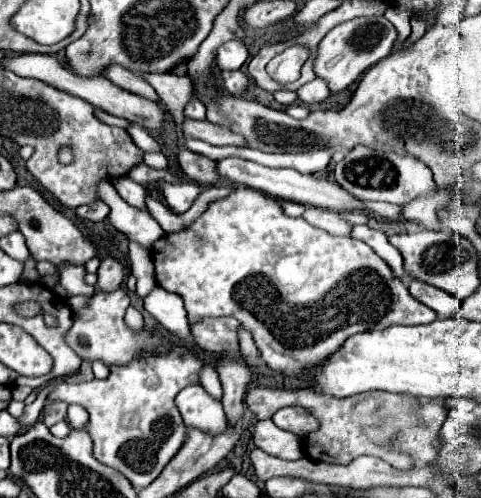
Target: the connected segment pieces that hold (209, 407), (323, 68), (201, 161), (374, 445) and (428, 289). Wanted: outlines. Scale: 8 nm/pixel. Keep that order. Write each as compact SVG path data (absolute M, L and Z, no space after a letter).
M195 384L195 386L183 388L177 394L175 402L187 428L197 428L211 436L217 436L227 428L227 418L221 402L211 398L203 390L203 386Z
M353 18L345 24L335 26L321 42L315 58L315 74L325 80L331 92L341 92L349 88L367 68L391 54L393 42L397 40L397 30L387 18Z
M179 150L177 158L179 158L179 164L181 164L181 170L193 182L199 182L199 184L221 182L221 176L217 176L217 162L215 160L201 156L201 154L195 154L191 150Z
M253 386L245 394L245 404L259 420L271 418L279 408L285 408L285 406L307 408L321 422L321 428L317 432L311 432L305 438L305 448L309 450L309 458L313 458L313 460L349 464L357 456L369 454L369 456L377 456L377 458L389 462L397 470L415 468L413 458L409 454L401 452L393 444L397 434L403 428L415 424L411 410L417 406L417 402L407 398L405 394L391 394L391 392L377 390L377 392L365 392L365 394L357 394L357 396L349 396L349 398L335 398L329 394L321 394L313 388L285 390L285 388Z
M409 278L409 292L411 292L411 296L415 300L419 300L425 306L429 306L439 316L445 316L445 318L459 316L461 302L455 296L449 296L445 290L437 290L433 286L427 286L425 282Z

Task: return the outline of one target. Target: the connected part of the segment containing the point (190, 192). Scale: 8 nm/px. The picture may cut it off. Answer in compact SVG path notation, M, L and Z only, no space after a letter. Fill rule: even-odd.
M157 182L157 188L165 194L165 200L175 214L187 212L197 194L201 194L203 190L201 186L195 184L165 184L165 182Z

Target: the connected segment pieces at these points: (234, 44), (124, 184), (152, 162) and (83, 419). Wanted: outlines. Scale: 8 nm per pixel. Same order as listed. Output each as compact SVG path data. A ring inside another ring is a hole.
M231 40L229 44L223 44L217 52L217 66L221 70L239 70L243 62L249 58L249 50L243 42Z
M119 178L119 180L113 182L113 186L115 186L115 190L119 192L119 196L127 204L131 204L135 208L147 208L147 204L145 204L147 192L145 192L145 188L141 184L133 182L131 178Z
M147 152L145 154L145 164L155 168L155 170L167 170L169 168L169 162L167 162L167 158L163 154L149 154Z
M69 406L67 422L69 422L71 428L75 428L75 430L83 428L87 424L87 418L89 418L89 414L87 414L85 408L81 408L81 406Z

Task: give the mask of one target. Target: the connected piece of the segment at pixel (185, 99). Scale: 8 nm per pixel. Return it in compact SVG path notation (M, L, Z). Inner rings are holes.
M145 74L145 80L153 84L153 88L159 92L161 102L167 106L171 112L173 120L183 120L183 108L191 102L193 98L193 80L177 74Z

